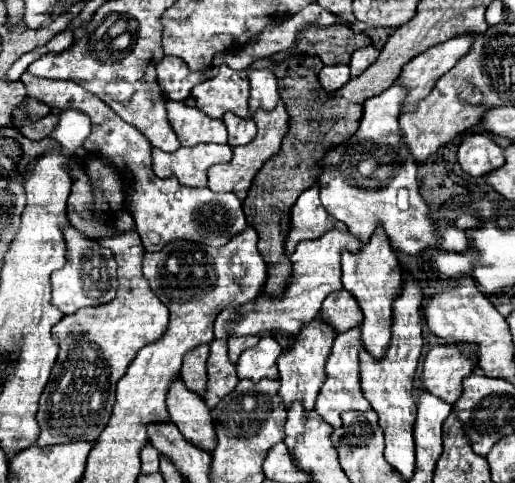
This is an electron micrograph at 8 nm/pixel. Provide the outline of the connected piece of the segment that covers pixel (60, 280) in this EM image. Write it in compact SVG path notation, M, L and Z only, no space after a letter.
M72 224L62 228L68 258L66 266L56 270L52 274L52 304L60 308L64 314L72 314L84 306L100 306L110 302L116 296L118 288L118 274L116 274L116 262L108 248L98 246L96 240L90 240L88 236L80 234Z

